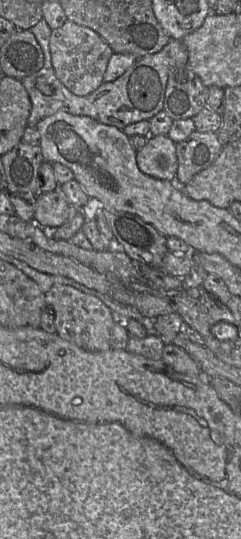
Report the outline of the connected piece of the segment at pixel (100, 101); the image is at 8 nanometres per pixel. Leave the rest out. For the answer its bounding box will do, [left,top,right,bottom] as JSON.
[21,20,188,130]

